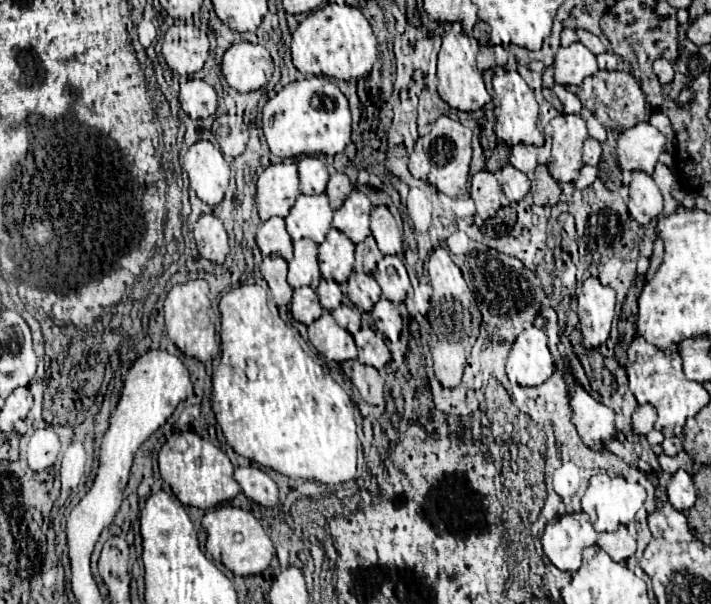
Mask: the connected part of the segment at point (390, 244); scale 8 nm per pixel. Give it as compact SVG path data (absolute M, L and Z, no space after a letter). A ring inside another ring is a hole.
M380 205L380 207L372 209L370 231L378 243L378 249L384 255L396 255L402 251L402 231L398 229L388 207Z

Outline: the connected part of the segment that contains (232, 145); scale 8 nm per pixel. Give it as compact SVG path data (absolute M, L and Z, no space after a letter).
M220 115L212 123L212 135L226 157L238 157L246 147L248 127L238 115Z

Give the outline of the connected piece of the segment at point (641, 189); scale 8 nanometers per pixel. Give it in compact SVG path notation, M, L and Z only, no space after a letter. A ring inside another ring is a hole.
M630 171L630 215L640 223L646 225L648 221L656 219L662 213L662 193L654 179L644 171Z

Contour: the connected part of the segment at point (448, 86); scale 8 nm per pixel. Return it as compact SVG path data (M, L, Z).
M452 23L450 31L442 39L442 49L437 56L437 76L440 79L438 93L440 97L458 111L476 111L482 109L486 103L490 103L490 95L484 87L482 73L476 66L478 46L473 46L471 40L462 33L462 25Z

